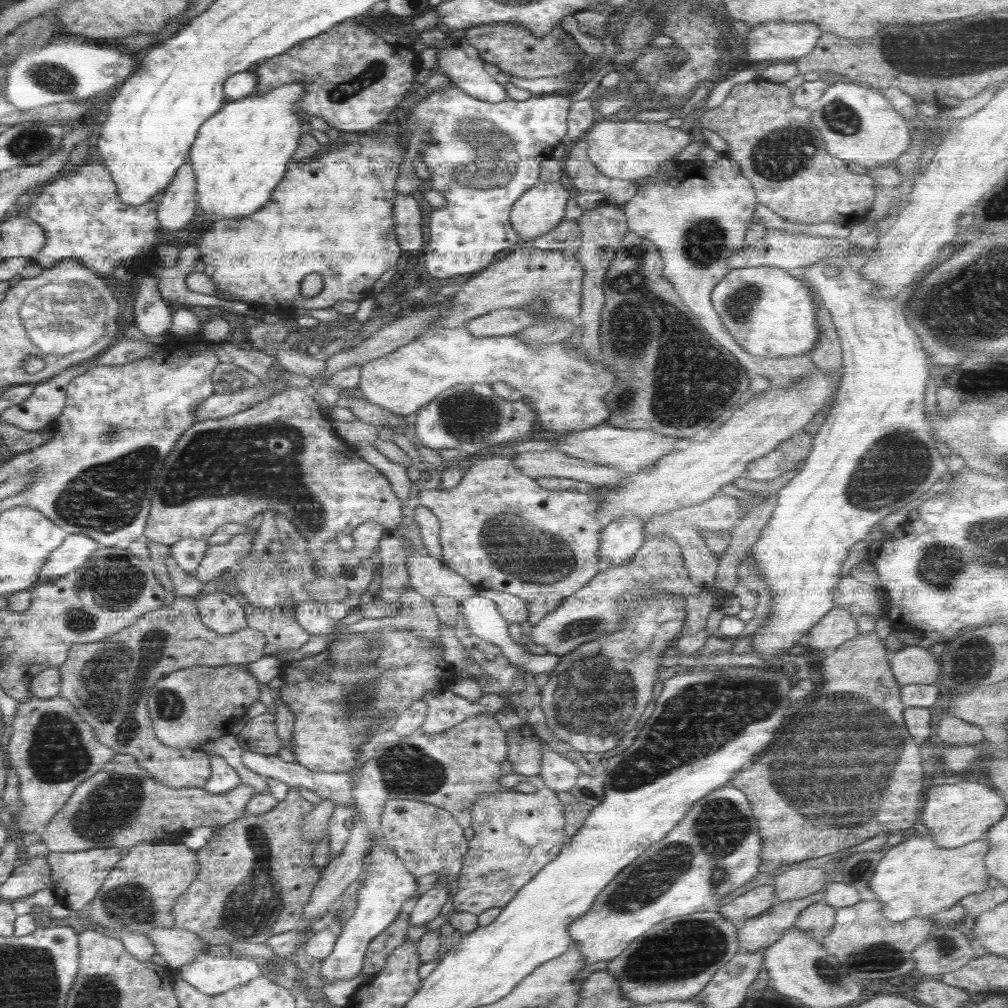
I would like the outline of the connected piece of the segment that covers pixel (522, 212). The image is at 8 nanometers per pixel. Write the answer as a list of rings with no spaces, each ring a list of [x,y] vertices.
[[[538,181],[526,190],[510,212],[512,230],[520,236],[521,242],[548,234],[565,219],[565,208],[570,192],[560,181]]]

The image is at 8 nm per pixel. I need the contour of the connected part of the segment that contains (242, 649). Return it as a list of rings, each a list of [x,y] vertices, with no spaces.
[[[215,582],[203,583],[195,595],[177,595],[171,605],[163,604],[140,617],[134,625],[127,626],[112,637],[102,641],[82,643],[70,650],[70,656],[59,666],[62,680],[60,697],[74,704],[76,711],[84,720],[91,724],[94,736],[112,751],[126,754],[136,759],[135,769],[146,771],[156,782],[175,789],[182,787],[202,787],[210,778],[210,756],[198,749],[174,749],[165,745],[154,735],[154,726],[148,715],[147,691],[156,686],[161,678],[177,670],[193,666],[224,666],[235,664],[250,664],[265,655],[266,637],[263,632],[252,627],[220,634],[204,626],[197,609],[197,598],[203,594],[218,593]]]

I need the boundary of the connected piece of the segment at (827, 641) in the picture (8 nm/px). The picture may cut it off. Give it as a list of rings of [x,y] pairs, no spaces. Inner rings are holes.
[[[835,606],[808,631],[805,644],[820,651],[838,648],[859,633],[860,626],[849,611]]]

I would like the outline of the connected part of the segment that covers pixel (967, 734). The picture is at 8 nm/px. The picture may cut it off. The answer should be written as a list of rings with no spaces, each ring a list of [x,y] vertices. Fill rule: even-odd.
[[[948,717],[940,721],[932,731],[931,740],[940,740],[940,743],[951,745],[976,744],[983,738],[981,727],[958,718]]]

